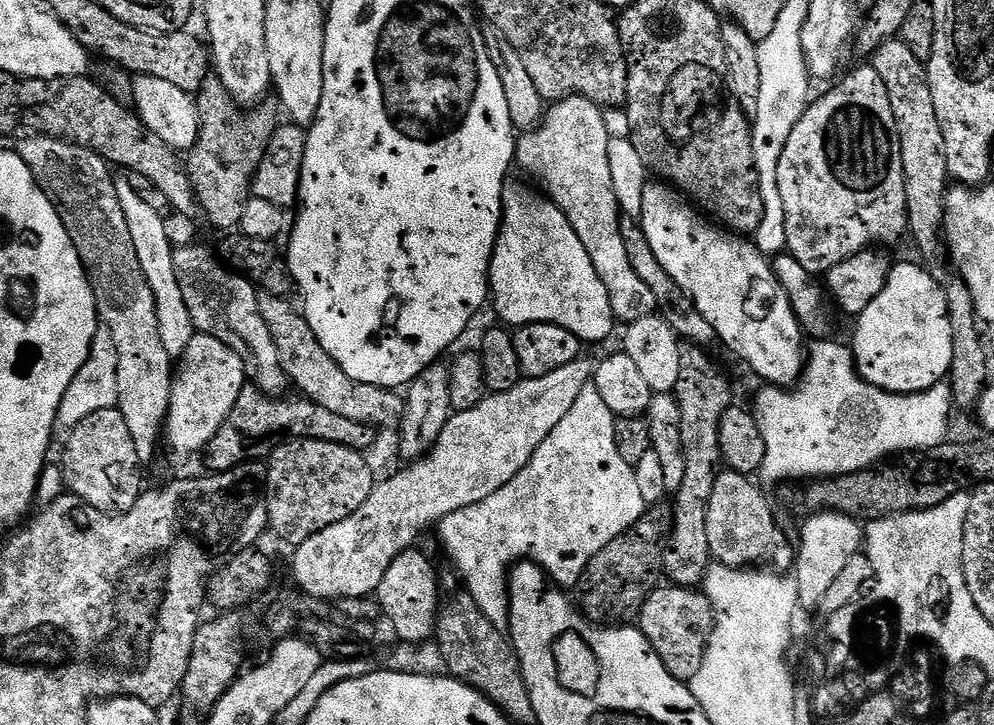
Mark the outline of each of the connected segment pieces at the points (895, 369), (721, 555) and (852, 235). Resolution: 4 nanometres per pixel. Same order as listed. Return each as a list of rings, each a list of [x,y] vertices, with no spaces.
[[[900,264],[891,269],[888,285],[882,290],[882,294],[878,294],[878,298],[870,304],[870,306],[855,321],[856,337],[850,341],[850,347],[856,357],[856,371],[860,377],[868,384],[873,384],[876,388],[881,388],[883,392],[896,392],[899,394],[911,394],[913,392],[928,392],[936,384],[941,383],[951,373],[952,359],[954,358],[954,334],[950,314],[948,313],[948,303],[946,302],[946,294],[942,290],[942,286],[936,281],[927,267],[919,268],[916,264]]]
[[[731,470],[721,471],[717,476],[706,518],[706,538],[710,538],[712,559],[727,568],[741,570],[767,565],[764,564],[767,560],[773,560],[777,569],[791,569],[794,564],[793,545],[792,548],[788,545],[783,530],[776,525],[776,516],[767,498],[752,482],[749,477]]]
[[[871,66],[856,68],[846,76],[833,92],[809,103],[784,147],[776,176],[786,214],[787,255],[813,274],[827,274],[851,256],[880,246],[876,244],[896,244],[908,232],[902,142],[886,82]]]

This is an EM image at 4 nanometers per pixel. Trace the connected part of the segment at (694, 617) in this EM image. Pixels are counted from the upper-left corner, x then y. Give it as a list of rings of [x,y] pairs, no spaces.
[[[675,586],[655,588],[650,594],[650,598],[646,598],[646,606],[642,606],[638,621],[640,632],[646,634],[650,646],[654,646],[658,658],[662,658],[662,666],[666,666],[666,670],[670,670],[670,674],[674,674],[674,678],[685,682],[694,678],[694,674],[701,669],[702,660],[706,657],[708,640],[715,630],[715,626],[715,612],[712,609],[710,598],[696,588],[677,588]]]

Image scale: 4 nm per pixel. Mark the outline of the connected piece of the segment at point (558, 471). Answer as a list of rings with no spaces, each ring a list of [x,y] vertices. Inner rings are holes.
[[[589,382],[582,390],[582,394],[576,399],[574,406],[570,410],[570,414],[558,424],[555,432],[551,436],[547,436],[544,439],[540,449],[532,456],[531,462],[520,471],[519,475],[514,477],[502,490],[495,492],[490,498],[474,506],[470,506],[466,510],[458,510],[454,514],[450,514],[445,520],[440,521],[438,525],[440,540],[444,543],[444,548],[448,551],[449,558],[456,563],[456,568],[460,571],[461,578],[464,579],[463,587],[474,598],[474,602],[478,602],[482,614],[486,614],[486,618],[490,618],[490,622],[494,622],[494,626],[502,629],[509,627],[510,573],[515,565],[524,561],[538,564],[557,585],[579,585],[588,563],[603,548],[610,546],[610,542],[618,539],[623,532],[629,532],[635,524],[639,524],[644,519],[646,515],[646,509],[644,509],[644,488],[640,485],[639,478],[636,477],[637,469],[633,465],[628,464],[626,458],[622,458],[622,454],[618,454],[618,446],[616,445],[616,421],[617,417],[610,410],[610,406],[606,406],[606,402],[602,400],[602,394],[596,389],[595,383]]]

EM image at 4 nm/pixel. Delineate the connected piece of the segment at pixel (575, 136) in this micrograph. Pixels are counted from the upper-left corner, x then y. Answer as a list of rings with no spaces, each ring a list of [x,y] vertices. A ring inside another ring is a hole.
[[[581,95],[571,96],[553,103],[542,125],[519,137],[515,163],[540,183],[539,191],[560,207],[574,226],[574,234],[582,238],[582,246],[586,246],[586,254],[590,254],[590,262],[594,262],[594,270],[606,286],[613,317],[633,322],[653,315],[658,301],[632,265],[621,232],[620,202],[610,176],[609,139],[602,108]]]

